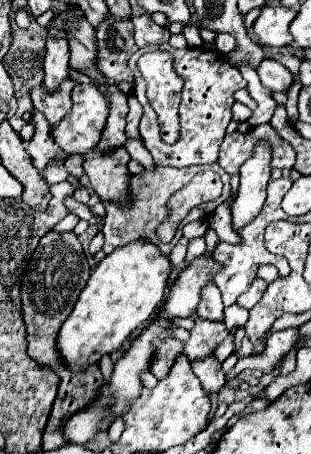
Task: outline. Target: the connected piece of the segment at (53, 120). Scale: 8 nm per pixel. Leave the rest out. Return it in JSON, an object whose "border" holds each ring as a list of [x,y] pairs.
{"border":[[[74,80],[62,82],[62,86],[60,86],[60,90],[56,94],[50,94],[42,86],[32,88],[34,108],[40,110],[46,116],[50,128],[54,128],[58,122],[62,122],[60,118],[70,114],[70,110],[72,110],[72,96],[70,96],[72,86],[74,86]]]}

